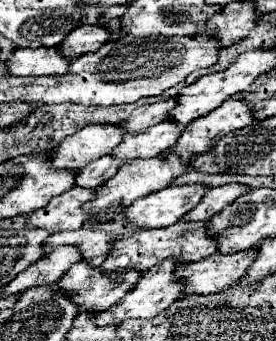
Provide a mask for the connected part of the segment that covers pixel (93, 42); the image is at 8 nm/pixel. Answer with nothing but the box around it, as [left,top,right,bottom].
[55,25,109,59]

